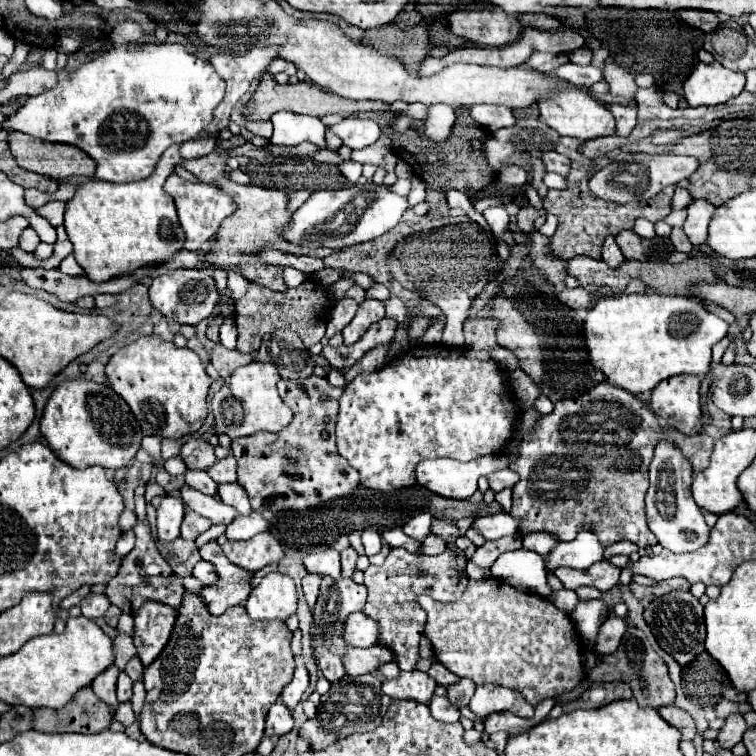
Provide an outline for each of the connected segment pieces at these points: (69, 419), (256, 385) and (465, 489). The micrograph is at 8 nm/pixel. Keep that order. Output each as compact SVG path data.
M85 378L69 380L55 388L41 418L41 434L65 464L73 468L103 466L111 470L125 468L135 458L143 438L141 426L127 402L109 386Z
M251 362L247 366L237 368L229 380L225 380L223 388L215 392L211 400L211 410L215 416L215 434L227 434L231 440L241 438L241 436L251 436L255 432L267 430L267 432L277 432L289 424L293 418L293 412L281 402L277 394L277 382L279 382L279 372L273 368L273 364L265 362Z
M451 458L423 460L417 466L417 482L439 494L453 500L469 500L477 490L479 476L501 470L507 466L507 458L475 458L471 462L457 462Z

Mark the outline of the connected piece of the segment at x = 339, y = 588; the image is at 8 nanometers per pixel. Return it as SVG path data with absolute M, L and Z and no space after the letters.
M323 576L319 598L317 598L317 604L313 610L313 642L315 642L313 652L317 658L317 666L321 668L321 672L325 676L325 678L320 677L316 683L316 691L321 695L330 689L330 682L341 680L345 676L345 668L343 668L343 656L345 656L345 648L347 648L347 642L343 638L345 620L349 614L361 612L365 602L367 602L367 588L365 586L355 584L351 578L349 580L345 580L345 578L333 580L329 576Z

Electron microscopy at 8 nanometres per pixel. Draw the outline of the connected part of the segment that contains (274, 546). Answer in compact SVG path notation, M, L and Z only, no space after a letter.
M261 532L243 542L225 542L223 554L233 564L249 572L257 572L263 566L277 564L285 556L283 546L277 542L277 538L271 532Z

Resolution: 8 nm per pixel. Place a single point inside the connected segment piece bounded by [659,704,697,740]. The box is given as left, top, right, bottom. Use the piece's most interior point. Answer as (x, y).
(673, 714)

